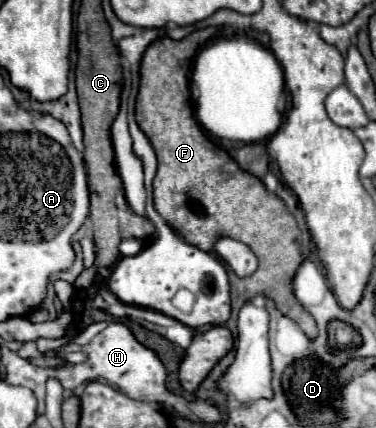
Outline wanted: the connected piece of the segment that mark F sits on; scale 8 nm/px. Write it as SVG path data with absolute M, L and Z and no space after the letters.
M199 29L191 35L187 35L181 41L169 39L169 37L159 37L155 39L155 43L151 43L151 47L147 47L145 55L143 55L143 63L141 63L141 87L139 87L139 95L137 95L137 123L141 127L141 131L149 137L157 159L159 159L159 169L157 175L153 179L153 197L155 197L155 209L163 215L163 219L167 219L167 223L171 223L171 227L175 227L175 231L179 231L179 235L183 235L189 241L189 235L195 235L195 243L199 249L203 251L213 251L215 243L221 237L231 237L237 241L243 241L251 247L251 251L257 255L259 259L259 269L249 275L249 277L239 277L239 279L231 279L231 299L233 299L233 311L231 311L231 319L225 323L227 329L233 331L233 335L237 333L237 311L241 309L243 301L255 297L255 295L267 295L275 301L275 305L281 309L283 315L291 317L309 339L317 337L317 325L315 319L305 311L305 307L295 299L293 295L293 277L299 269L299 265L303 263L303 251L301 251L301 229L293 217L293 213L285 207L283 199L279 199L275 193L267 191L267 187L263 185L261 179L257 179L255 175L243 171L239 167L239 163L225 151L221 149L217 143L213 143L201 129L201 125L195 119L193 113L193 105L189 99L189 79L187 79L187 67L189 61L181 51L199 51L199 47L213 35L211 29Z

